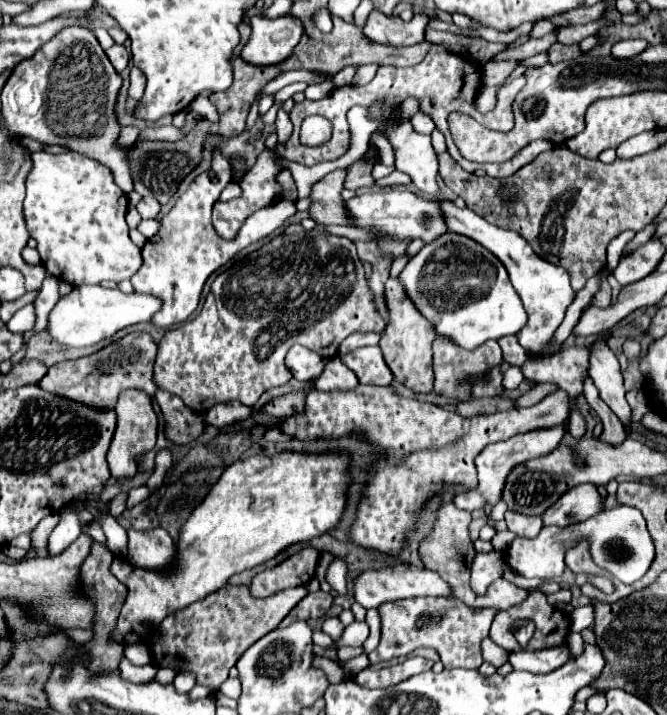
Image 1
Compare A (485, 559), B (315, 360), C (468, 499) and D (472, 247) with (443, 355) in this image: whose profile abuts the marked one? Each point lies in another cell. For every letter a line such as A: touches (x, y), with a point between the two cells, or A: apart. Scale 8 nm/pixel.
A: apart
B: apart
C: apart
D: touches (462, 346)

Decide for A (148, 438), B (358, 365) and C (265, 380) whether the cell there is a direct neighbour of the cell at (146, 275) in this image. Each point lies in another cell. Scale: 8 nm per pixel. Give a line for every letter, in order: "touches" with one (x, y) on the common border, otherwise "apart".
A: apart
B: apart
C: touches (178, 324)

